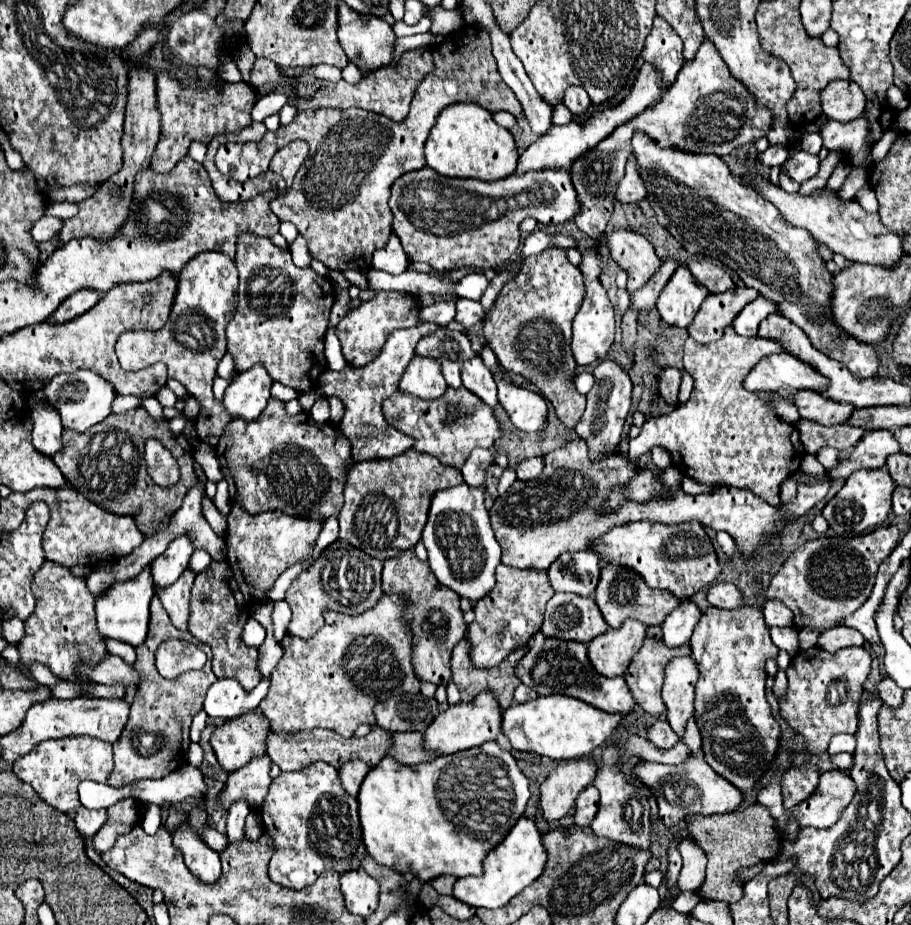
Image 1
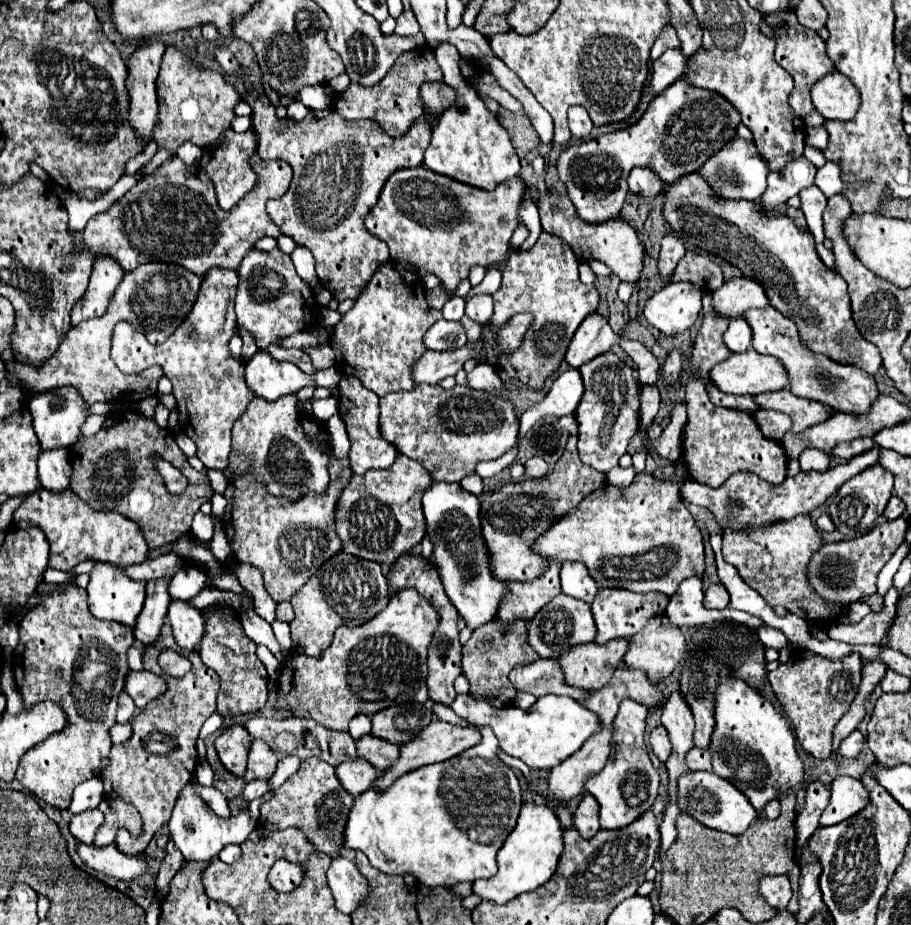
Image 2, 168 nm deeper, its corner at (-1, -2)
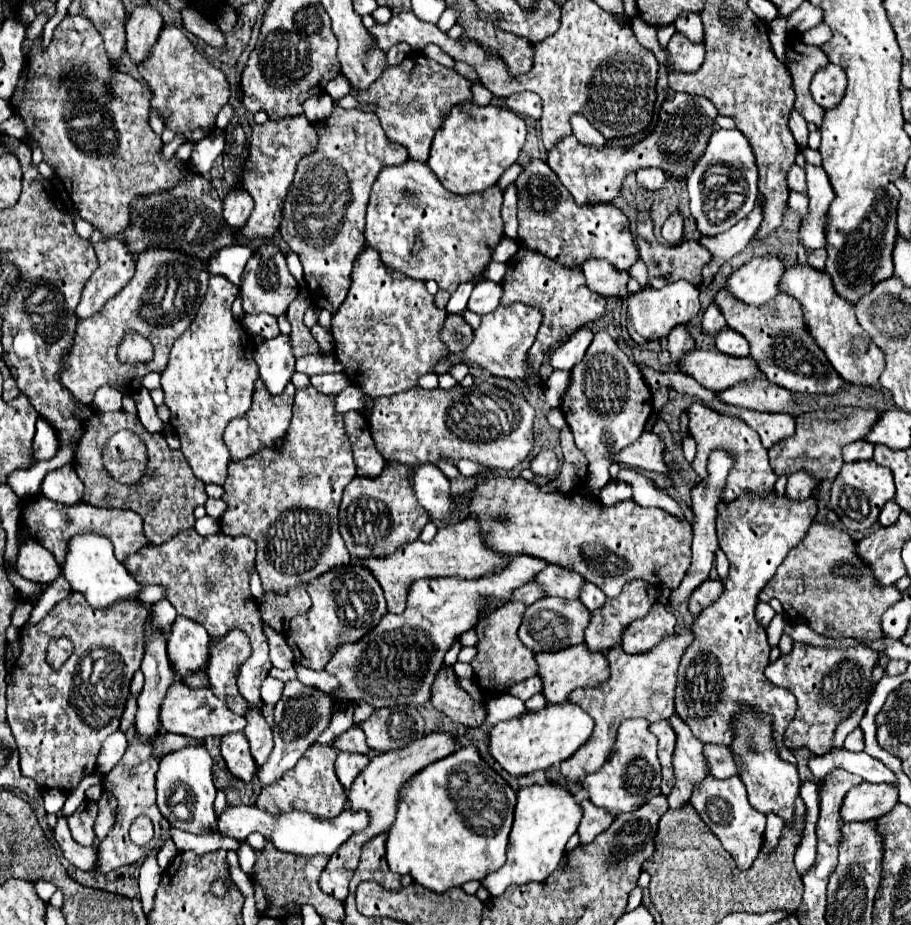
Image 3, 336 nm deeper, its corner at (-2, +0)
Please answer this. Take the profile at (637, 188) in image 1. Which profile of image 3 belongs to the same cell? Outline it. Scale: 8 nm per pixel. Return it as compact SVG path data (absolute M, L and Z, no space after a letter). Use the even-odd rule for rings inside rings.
M640 168L636 172L636 180L646 190L658 190L658 188L662 188L662 184L666 180L666 174L660 168Z

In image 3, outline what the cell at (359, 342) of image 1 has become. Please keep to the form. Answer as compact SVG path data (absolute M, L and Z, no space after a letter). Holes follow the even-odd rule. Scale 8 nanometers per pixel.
M366 246L352 268L352 286L332 318L336 358L346 366L346 376L368 396L392 396L414 388L418 378L432 372L434 364L450 354L438 332L446 312L434 306L422 280L412 280L400 272L386 272L378 252Z

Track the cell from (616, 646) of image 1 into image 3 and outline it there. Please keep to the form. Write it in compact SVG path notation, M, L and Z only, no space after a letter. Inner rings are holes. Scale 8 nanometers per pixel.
M576 644L558 652L542 652L534 656L538 662L538 676L542 680L542 696L548 704L562 704L568 694L576 688L588 688L588 686L600 686L608 680L610 668L608 660L600 652L590 652L586 644Z

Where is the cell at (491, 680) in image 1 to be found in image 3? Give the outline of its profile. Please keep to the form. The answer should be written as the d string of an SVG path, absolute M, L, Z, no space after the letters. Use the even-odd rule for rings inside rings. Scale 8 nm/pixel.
M508 602L506 606L498 608L496 612L492 612L490 616L482 618L476 626L476 634L478 634L478 654L472 662L472 668L474 668L474 680L486 690L488 696L496 694L496 690L502 690L502 688L510 688L512 684L516 682L522 682L530 676L534 676L538 672L538 664L534 660L534 652L528 650L516 630L520 626L520 620L522 620L522 614L524 614L524 604L522 602Z

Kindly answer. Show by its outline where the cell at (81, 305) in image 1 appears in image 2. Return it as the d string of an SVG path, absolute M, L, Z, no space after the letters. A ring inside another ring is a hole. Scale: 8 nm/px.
M97 258L89 280L89 288L71 310L71 324L79 324L83 320L101 316L121 278L123 270L117 262L113 262L113 258Z

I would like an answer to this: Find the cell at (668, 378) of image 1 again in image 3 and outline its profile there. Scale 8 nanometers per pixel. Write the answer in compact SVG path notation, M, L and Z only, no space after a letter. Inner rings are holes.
M686 326L682 328L672 328L672 332L668 334L668 352L672 356L672 362L678 364L678 360L690 352L694 348L694 338L690 336L690 332L686 330Z

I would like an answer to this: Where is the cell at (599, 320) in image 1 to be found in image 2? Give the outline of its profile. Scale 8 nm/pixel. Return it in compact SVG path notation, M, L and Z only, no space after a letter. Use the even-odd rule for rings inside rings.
M593 312L577 328L565 354L565 362L573 368L581 368L585 362L609 352L617 340L619 336L609 326L609 320L599 312Z

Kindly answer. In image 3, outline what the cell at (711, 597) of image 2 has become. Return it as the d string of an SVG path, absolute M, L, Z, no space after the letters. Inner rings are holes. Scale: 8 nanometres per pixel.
M706 580L706 582L702 582L694 590L694 596L690 596L690 600L688 600L690 614L698 616L706 606L716 602L720 598L720 594L722 594L722 582L720 580Z

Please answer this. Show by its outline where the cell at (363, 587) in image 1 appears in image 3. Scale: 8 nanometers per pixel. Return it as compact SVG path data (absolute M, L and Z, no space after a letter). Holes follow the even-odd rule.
M350 562L346 566L332 568L320 578L308 584L312 606L306 614L296 616L290 622L290 648L294 650L296 664L312 670L324 670L338 646L354 644L366 636L386 614L386 600L376 578L360 564Z

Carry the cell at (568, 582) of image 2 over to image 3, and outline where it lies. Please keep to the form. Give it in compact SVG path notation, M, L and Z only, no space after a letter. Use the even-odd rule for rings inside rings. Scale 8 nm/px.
M586 582L586 584L582 586L580 600L582 600L582 604L584 604L590 612L594 612L594 610L602 608L602 604L606 602L606 594L604 594L598 586L594 586L594 584Z

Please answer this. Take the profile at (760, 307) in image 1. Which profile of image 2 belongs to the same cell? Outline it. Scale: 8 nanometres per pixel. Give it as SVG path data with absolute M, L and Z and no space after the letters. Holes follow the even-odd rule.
M733 318L723 338L729 350L745 352L751 348L751 336L753 336L753 330L749 330L749 324L743 318Z

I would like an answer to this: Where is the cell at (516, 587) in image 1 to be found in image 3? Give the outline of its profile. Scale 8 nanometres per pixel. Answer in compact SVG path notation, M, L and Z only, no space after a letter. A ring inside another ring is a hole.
M548 564L538 576L536 582L540 582L546 590L546 596L560 596L560 598L578 598L578 592L582 584L586 582L584 576L578 572L572 572L562 566Z

